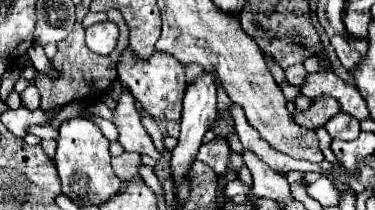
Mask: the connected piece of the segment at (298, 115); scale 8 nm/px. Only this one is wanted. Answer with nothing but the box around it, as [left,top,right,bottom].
[293,95,341,129]

